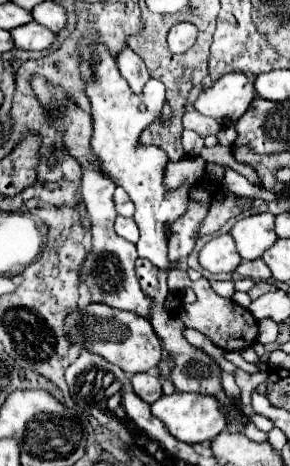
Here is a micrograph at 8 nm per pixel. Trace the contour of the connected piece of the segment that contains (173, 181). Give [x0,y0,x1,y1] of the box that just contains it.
[163,158,205,190]

